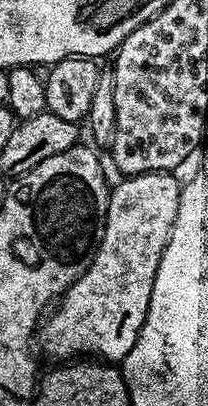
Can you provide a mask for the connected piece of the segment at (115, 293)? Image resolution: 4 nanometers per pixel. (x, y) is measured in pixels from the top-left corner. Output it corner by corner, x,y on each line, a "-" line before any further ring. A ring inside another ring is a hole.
171,171
139,173
135,177
124,176
123,182
116,189
114,186
110,190
107,212
101,221
101,236
98,238
91,265
85,271
85,275
78,277
67,288
61,298
63,306
38,326
38,348
40,345
49,356
56,357
59,361
79,357
82,353
92,353
95,356
92,358
102,359
107,363
122,362
123,358
129,355
129,351
133,351
133,343
137,343
139,332
145,323
145,315
149,311
153,279
157,275
161,255
173,231
173,223
177,219
181,181
175,176
176,174

